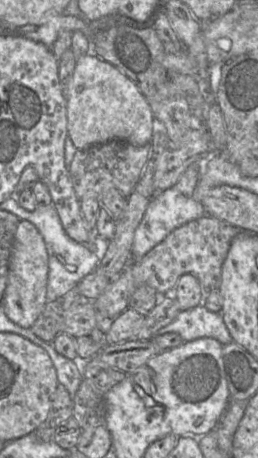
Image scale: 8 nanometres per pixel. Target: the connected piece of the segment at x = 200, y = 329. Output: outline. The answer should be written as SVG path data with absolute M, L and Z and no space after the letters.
M203 305L181 311L169 325L161 328L156 335L177 333L184 342L201 338L213 338L222 345L233 342L221 313L213 313Z

